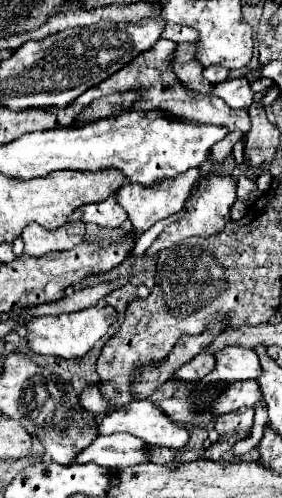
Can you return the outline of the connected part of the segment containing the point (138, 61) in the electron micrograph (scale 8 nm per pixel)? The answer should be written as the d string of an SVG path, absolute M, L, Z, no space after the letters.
M161 38L161 42L157 42L157 46L153 46L153 50L147 50L145 54L139 54L129 66L121 68L117 74L113 74L113 78L107 78L105 82L93 86L91 90L87 90L85 94L81 94L79 98L75 98L73 102L69 102L65 108L47 108L49 112L53 112L57 116L57 122L63 128L69 128L77 122L79 114L97 98L101 96L109 96L113 92L139 92L141 98L137 102L133 102L131 108L127 110L159 110L165 112L167 116L173 116L177 120L184 122L192 122L201 125L225 126L229 132L239 130L241 138L247 138L247 132L251 128L251 120L249 114L245 110L233 110L225 104L225 100L217 98L217 96L205 96L205 98L197 98L195 94L189 96L189 92L185 88L181 88L181 84L177 82L177 76L173 74L173 50L175 44L171 40Z

